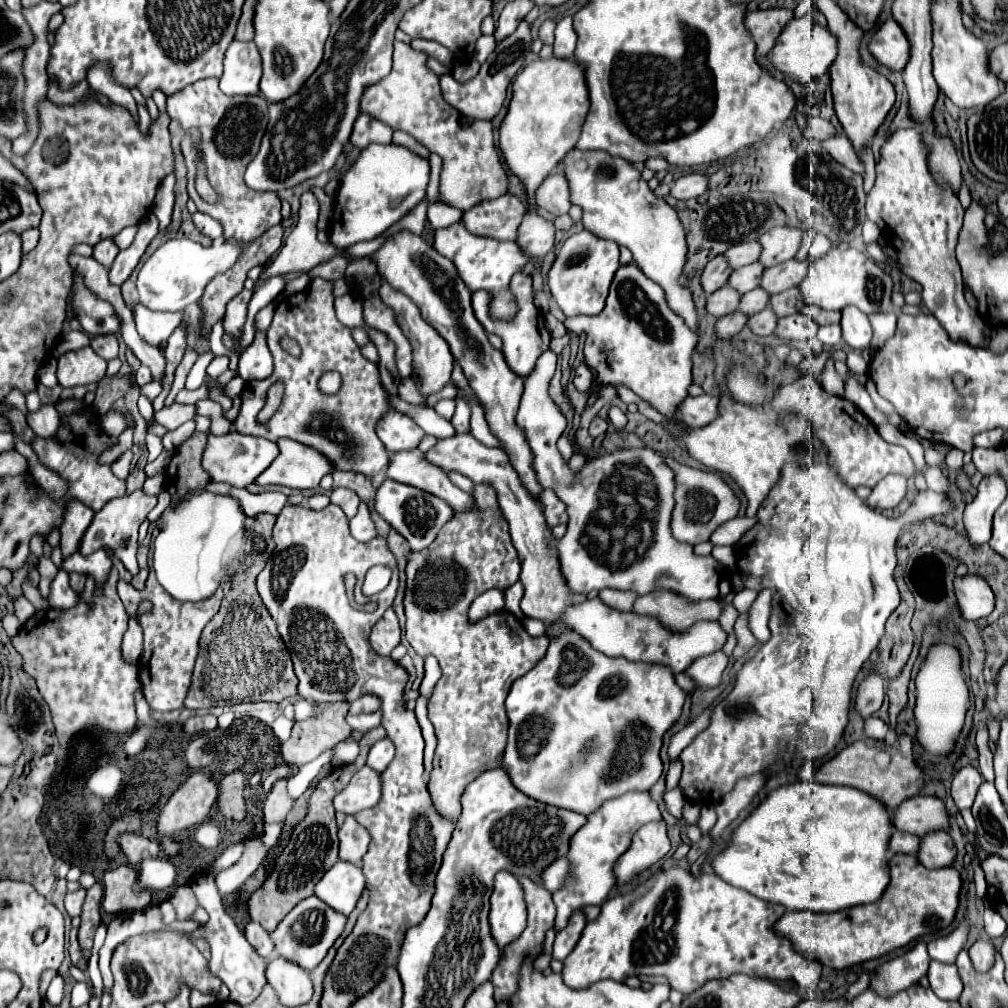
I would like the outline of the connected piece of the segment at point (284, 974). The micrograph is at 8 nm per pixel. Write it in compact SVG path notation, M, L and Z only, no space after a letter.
M276 957L268 963L266 981L276 991L278 1001L286 1007L304 1005L312 997L312 981L308 973L282 957Z

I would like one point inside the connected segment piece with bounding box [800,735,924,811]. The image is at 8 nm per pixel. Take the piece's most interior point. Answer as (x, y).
(855, 766)

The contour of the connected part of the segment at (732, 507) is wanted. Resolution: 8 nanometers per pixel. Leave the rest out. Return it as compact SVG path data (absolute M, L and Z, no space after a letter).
M658 453L658 455L674 471L676 489L674 489L674 509L672 509L670 529L672 529L672 537L676 541L690 543L690 545L704 543L704 541L710 539L710 535L714 533L714 529L720 523L736 517L736 513L740 509L740 501L736 499L732 489L722 481L720 475L686 467L686 465L674 461L672 457L664 455L664 453Z

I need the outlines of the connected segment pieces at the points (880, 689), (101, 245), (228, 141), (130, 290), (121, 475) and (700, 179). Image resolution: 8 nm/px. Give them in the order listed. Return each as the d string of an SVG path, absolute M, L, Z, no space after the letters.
M868 675L856 691L856 699L854 699L856 713L862 719L868 719L872 713L880 709L882 701L884 701L884 679L878 675Z
M108 237L108 239L102 239L102 241L98 241L98 243L94 245L92 257L98 259L98 261L102 261L102 263L106 263L106 267L110 267L112 261L114 261L114 257L118 255L118 251L120 251L120 249L116 247L114 239Z
M216 77L200 79L190 87L182 89L168 97L168 115L170 119L178 119L182 129L198 129L202 133L202 151L208 167L208 181L212 189L218 193L216 203L206 203L194 189L196 175L196 147L188 137L182 139L182 155L188 167L188 195L194 199L200 213L216 219L224 229L224 239L242 239L254 241L262 235L262 231L278 225L282 221L280 215L280 199L276 193L258 193L244 183L244 171L258 153L260 141L264 137L268 125L268 103L262 95L224 95L218 87Z
M136 271L124 281L124 285L122 285L122 295L124 295L124 301L126 301L126 305L128 305L128 309L132 309L134 311L134 307L136 307L136 303L138 303L138 299L136 299Z
M124 451L122 455L118 455L114 461L112 461L112 473L118 477L118 479L126 479L128 471L130 471L130 461L132 461L132 453L130 451Z
M690 173L690 175L682 175L678 179L672 181L670 185L670 195L676 199L692 199L692 197L700 197L708 191L708 181L704 175L700 173Z

